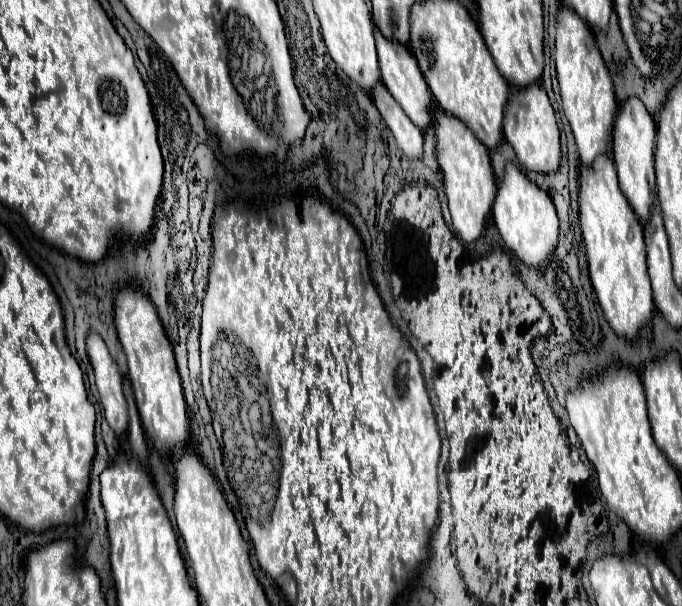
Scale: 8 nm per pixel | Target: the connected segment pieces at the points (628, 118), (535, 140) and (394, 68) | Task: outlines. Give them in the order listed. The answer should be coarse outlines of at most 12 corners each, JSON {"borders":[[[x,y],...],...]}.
{"borders":[[[638,97],[612,133],[622,193],[646,221],[656,195],[656,123]],[[540,83],[516,89],[504,137],[528,171],[560,165],[560,131]],[[374,39],[382,81],[404,113],[430,125],[432,95],[406,45]]]}

